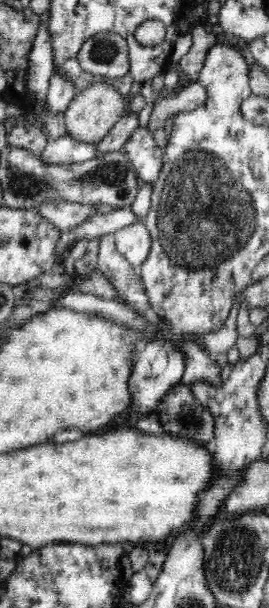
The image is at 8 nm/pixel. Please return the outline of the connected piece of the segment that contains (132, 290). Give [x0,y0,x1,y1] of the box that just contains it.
[98,234,159,324]

